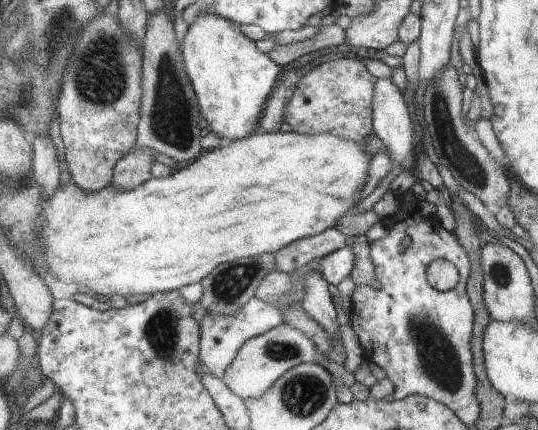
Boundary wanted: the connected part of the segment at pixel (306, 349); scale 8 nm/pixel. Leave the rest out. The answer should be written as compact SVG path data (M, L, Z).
M288 322L279 324L262 335L249 339L245 346L238 352L237 358L227 367L220 381L228 386L228 389L244 401L259 398L269 391L275 382L282 378L293 367L301 363L311 363L322 366L329 374L337 376L345 386L349 388L355 382L354 375L345 368L345 365L329 362L323 354L319 354L318 347L306 333L299 332Z

